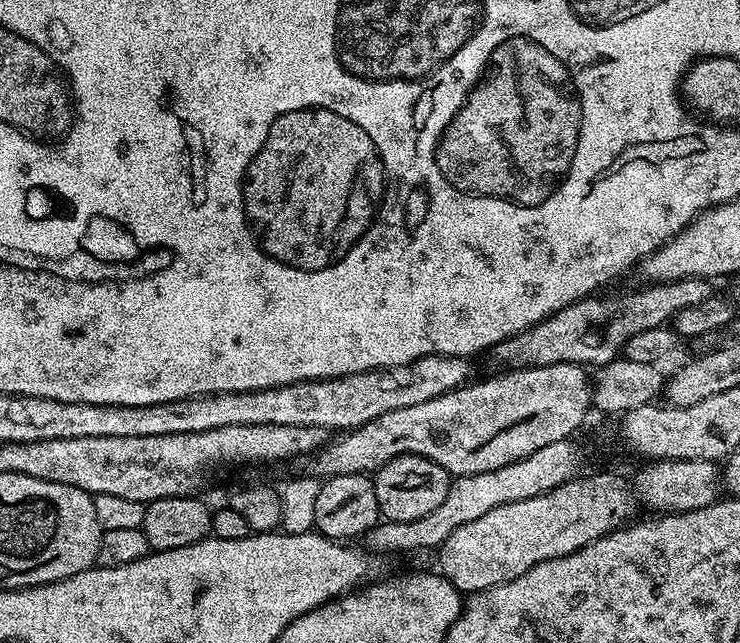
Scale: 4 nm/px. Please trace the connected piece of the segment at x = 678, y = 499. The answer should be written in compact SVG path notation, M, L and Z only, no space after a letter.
M652 460L636 476L634 492L656 514L689 512L716 503L722 492L722 468L710 460Z

